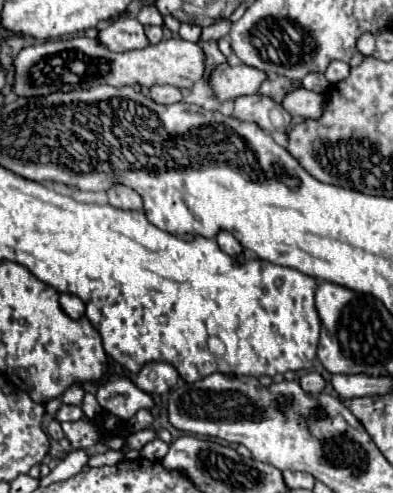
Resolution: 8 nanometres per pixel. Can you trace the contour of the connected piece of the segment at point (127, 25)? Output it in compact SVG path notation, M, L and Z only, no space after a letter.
M121 16L111 24L107 24L105 28L101 28L97 38L101 40L101 44L105 44L109 50L115 52L127 52L149 44L143 32L143 24L129 16Z

